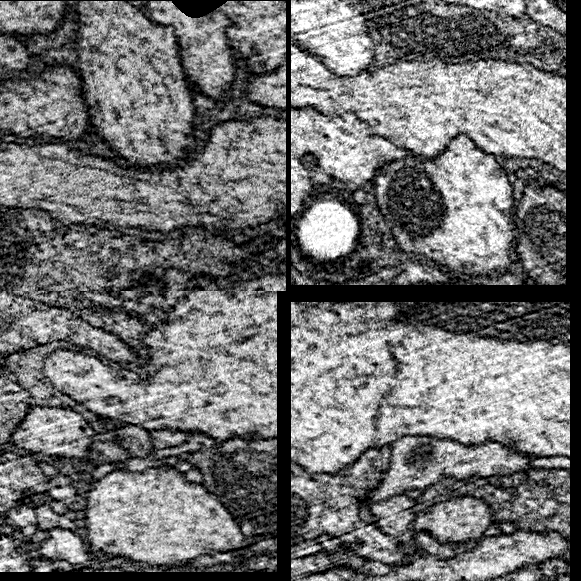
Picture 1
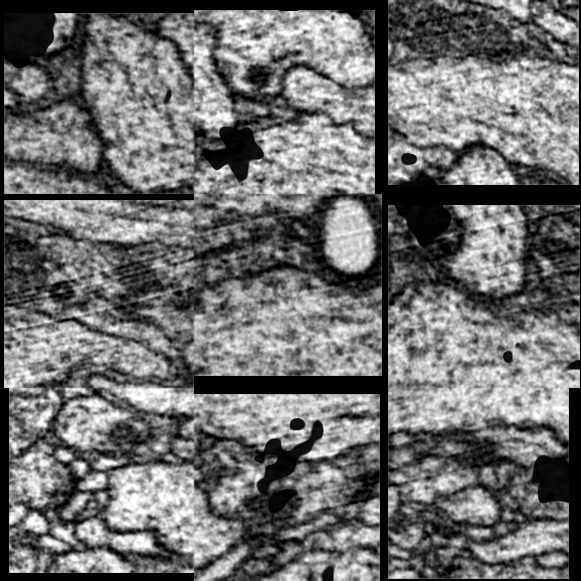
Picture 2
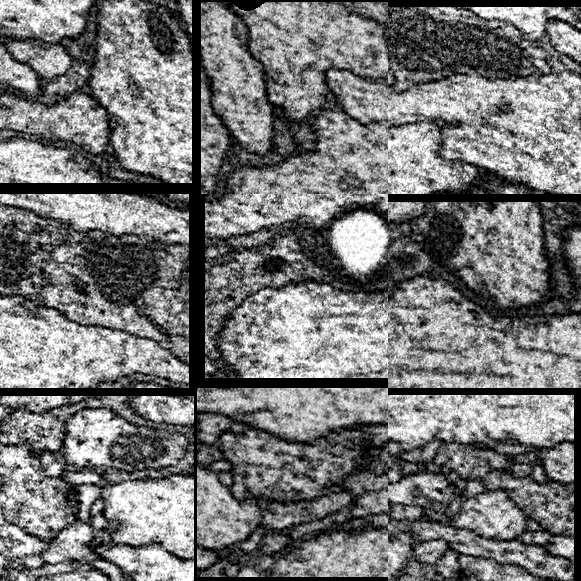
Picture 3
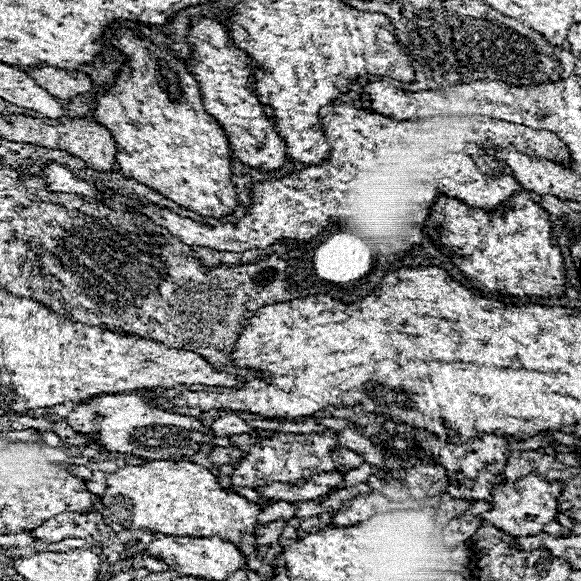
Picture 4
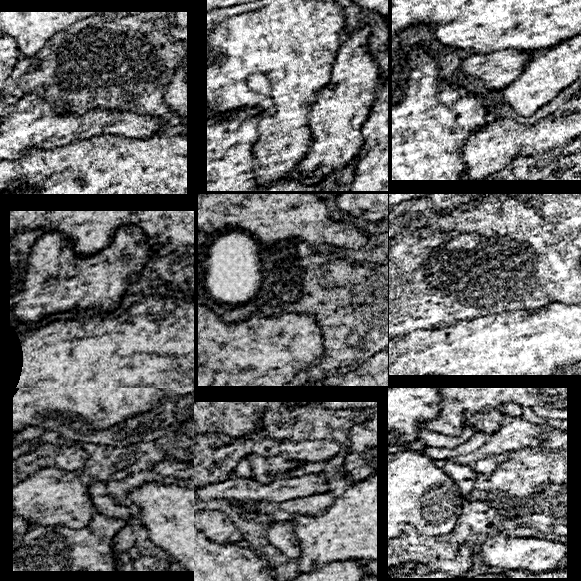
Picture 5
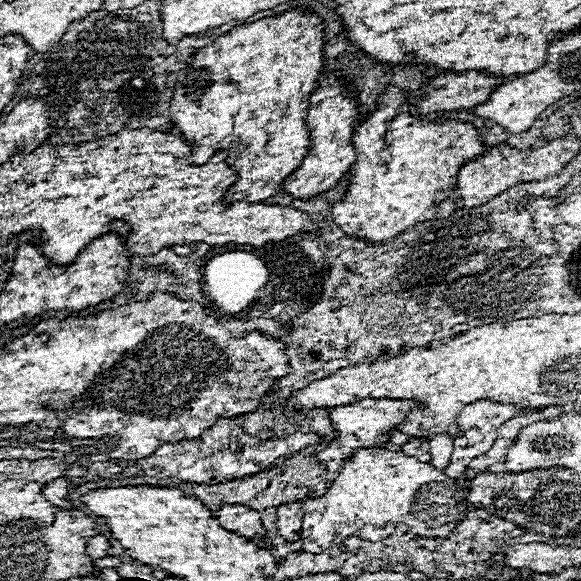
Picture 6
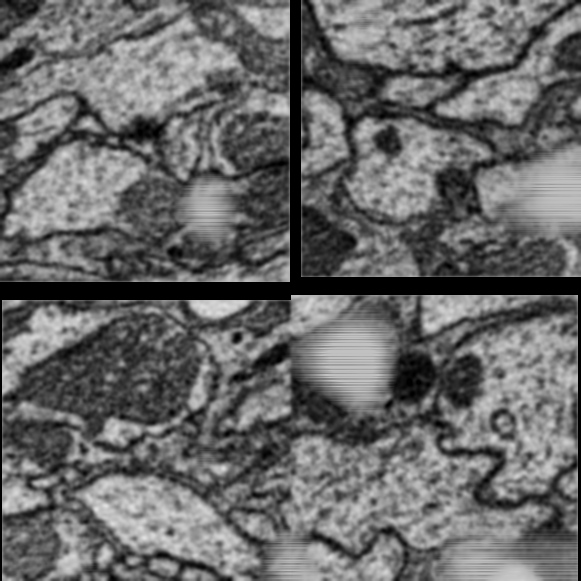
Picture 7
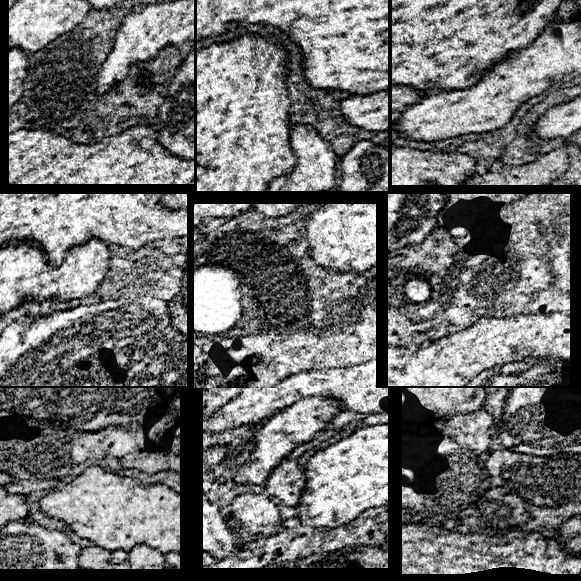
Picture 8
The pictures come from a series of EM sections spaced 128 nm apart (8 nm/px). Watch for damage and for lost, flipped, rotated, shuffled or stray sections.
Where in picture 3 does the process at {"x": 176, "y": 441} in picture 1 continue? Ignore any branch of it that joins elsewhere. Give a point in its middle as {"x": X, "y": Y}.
{"x": 211, "y": 426}

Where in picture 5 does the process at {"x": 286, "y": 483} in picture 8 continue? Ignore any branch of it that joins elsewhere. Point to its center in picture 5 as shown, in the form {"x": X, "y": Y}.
{"x": 281, "y": 536}

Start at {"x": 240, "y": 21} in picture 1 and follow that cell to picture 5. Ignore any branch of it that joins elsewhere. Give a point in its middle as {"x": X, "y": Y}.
{"x": 293, "y": 39}

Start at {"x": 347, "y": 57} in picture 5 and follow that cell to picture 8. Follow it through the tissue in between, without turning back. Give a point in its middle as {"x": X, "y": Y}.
{"x": 313, "y": 174}

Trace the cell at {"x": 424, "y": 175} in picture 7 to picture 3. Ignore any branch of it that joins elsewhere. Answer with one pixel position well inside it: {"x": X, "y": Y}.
{"x": 145, "y": 76}

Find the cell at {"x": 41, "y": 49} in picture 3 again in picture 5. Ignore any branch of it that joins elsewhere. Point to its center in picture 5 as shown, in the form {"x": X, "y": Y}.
{"x": 497, "y": 69}

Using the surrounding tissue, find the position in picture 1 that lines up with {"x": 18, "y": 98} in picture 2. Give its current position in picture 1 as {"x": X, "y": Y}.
{"x": 19, "y": 80}

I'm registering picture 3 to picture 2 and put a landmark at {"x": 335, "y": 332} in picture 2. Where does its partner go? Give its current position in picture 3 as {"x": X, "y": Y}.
{"x": 343, "y": 325}

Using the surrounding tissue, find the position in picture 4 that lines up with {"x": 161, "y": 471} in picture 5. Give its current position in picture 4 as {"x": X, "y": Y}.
{"x": 432, "y": 477}

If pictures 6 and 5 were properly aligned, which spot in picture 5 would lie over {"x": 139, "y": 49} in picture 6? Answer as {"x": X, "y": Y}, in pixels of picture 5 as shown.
{"x": 126, "y": 52}

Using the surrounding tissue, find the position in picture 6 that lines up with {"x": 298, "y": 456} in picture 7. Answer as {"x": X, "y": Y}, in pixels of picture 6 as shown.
{"x": 19, "y": 166}

